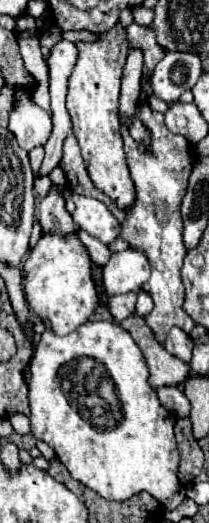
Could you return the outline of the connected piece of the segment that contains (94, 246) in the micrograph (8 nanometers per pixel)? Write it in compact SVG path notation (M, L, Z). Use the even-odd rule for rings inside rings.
M78 230L78 236L80 236L80 238L82 238L82 242L86 244L86 248L88 248L88 252L90 252L90 258L92 258L96 264L104 266L104 264L110 260L112 250L110 250L104 242L100 242L98 238L94 238L94 236L86 234L84 230Z

